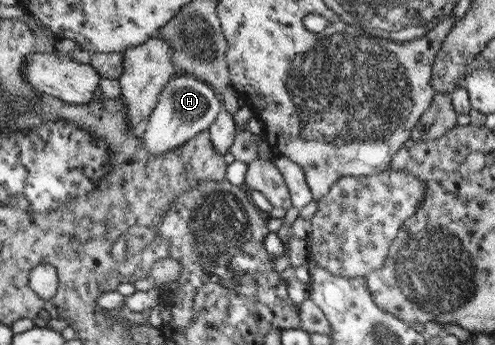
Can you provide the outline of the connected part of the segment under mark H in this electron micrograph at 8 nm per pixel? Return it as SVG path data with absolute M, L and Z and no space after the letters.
M178 73L163 87L159 103L148 118L147 129L141 137L146 144L146 152L159 156L184 145L197 133L209 129L222 108L222 100L207 82L192 75Z

